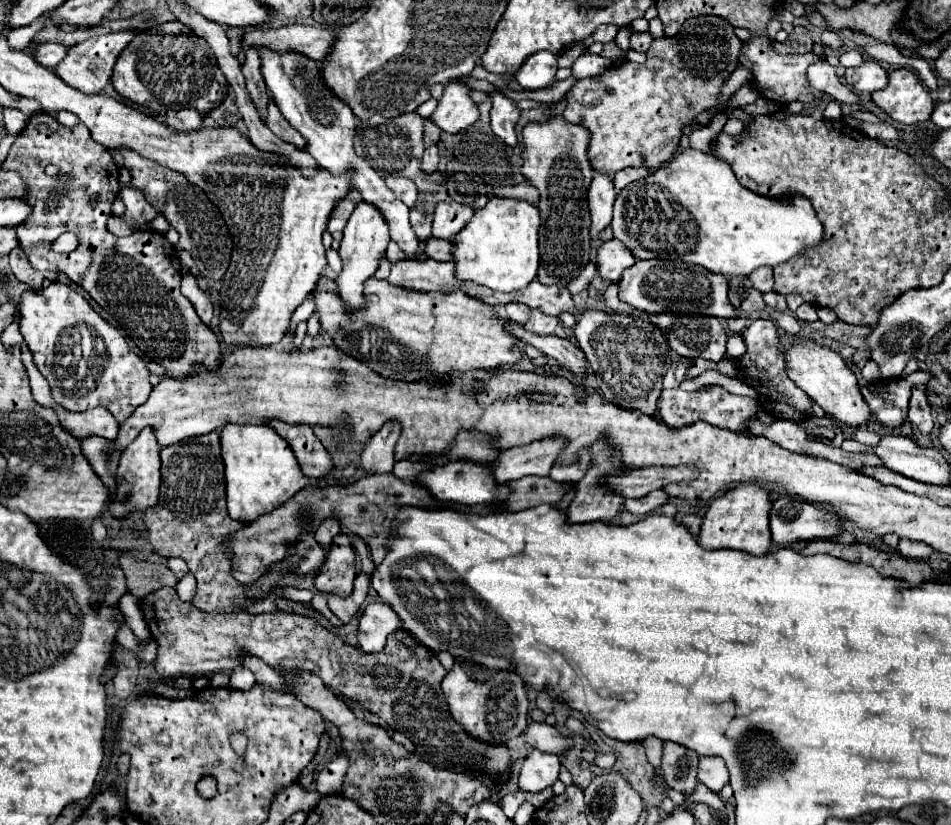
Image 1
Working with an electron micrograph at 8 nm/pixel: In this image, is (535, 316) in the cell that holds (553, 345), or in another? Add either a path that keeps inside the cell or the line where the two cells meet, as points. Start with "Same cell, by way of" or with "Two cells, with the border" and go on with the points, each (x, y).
Two cells, with the border (524, 326), (530, 333), (536, 334), (537, 336), (548, 336), (559, 333)

